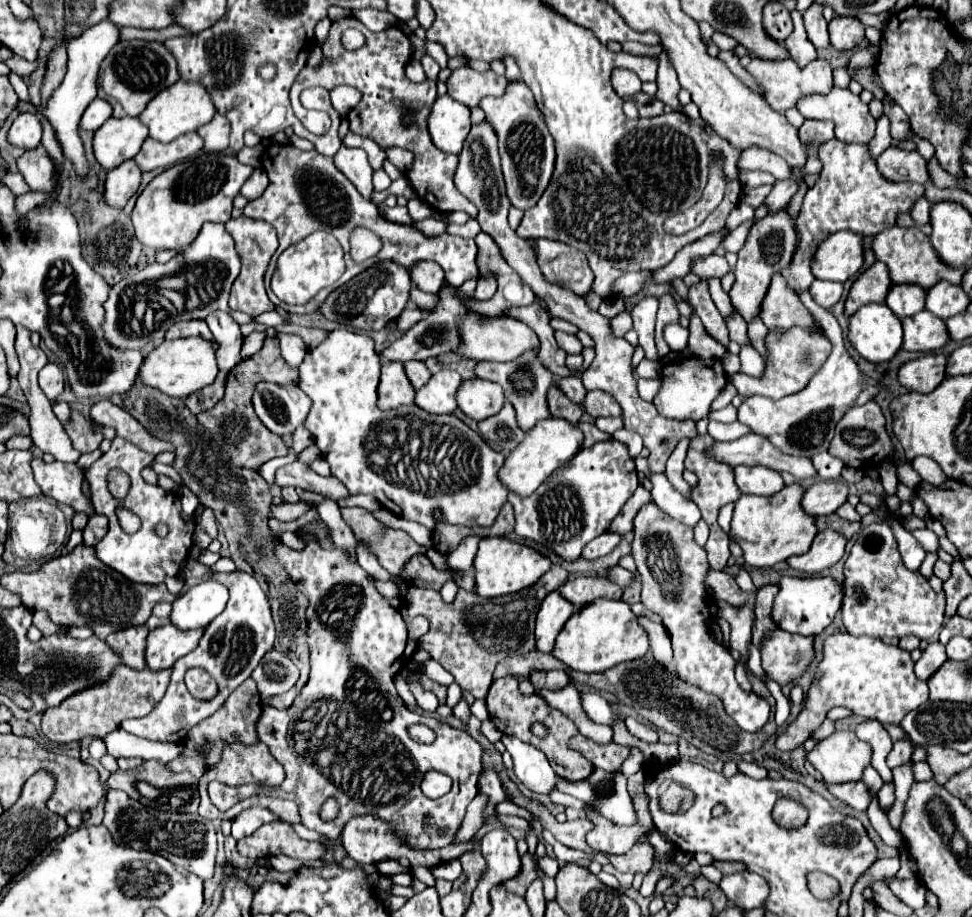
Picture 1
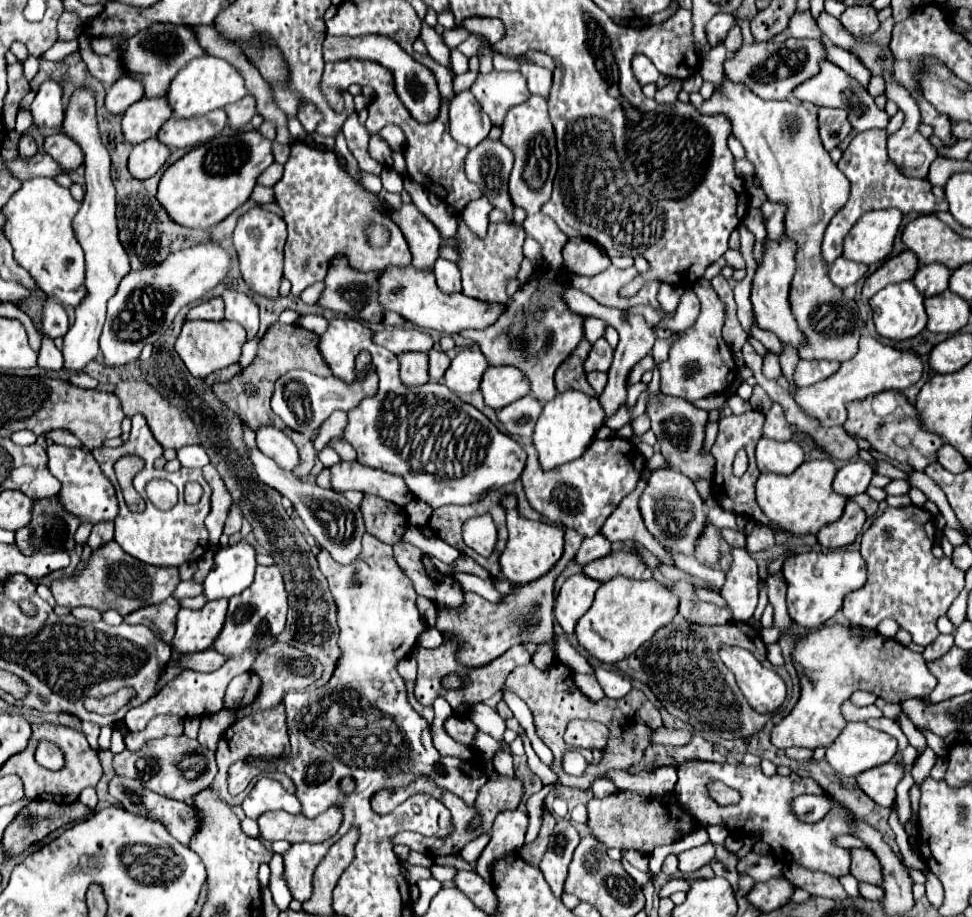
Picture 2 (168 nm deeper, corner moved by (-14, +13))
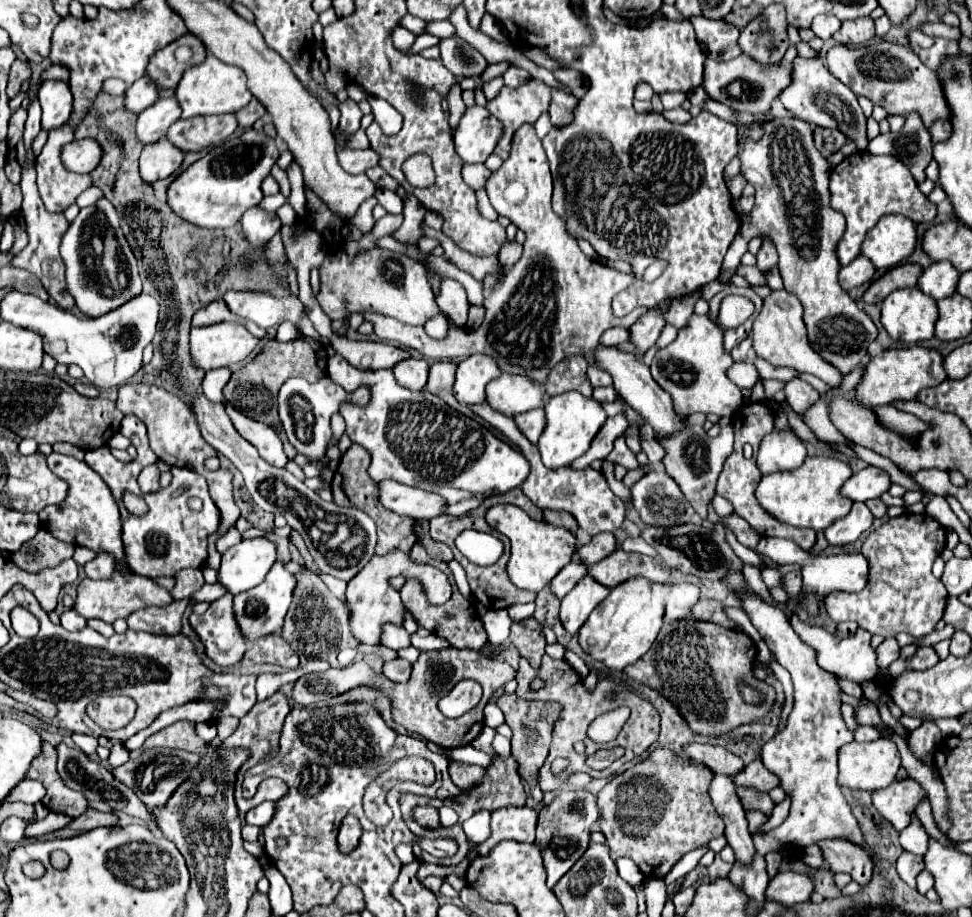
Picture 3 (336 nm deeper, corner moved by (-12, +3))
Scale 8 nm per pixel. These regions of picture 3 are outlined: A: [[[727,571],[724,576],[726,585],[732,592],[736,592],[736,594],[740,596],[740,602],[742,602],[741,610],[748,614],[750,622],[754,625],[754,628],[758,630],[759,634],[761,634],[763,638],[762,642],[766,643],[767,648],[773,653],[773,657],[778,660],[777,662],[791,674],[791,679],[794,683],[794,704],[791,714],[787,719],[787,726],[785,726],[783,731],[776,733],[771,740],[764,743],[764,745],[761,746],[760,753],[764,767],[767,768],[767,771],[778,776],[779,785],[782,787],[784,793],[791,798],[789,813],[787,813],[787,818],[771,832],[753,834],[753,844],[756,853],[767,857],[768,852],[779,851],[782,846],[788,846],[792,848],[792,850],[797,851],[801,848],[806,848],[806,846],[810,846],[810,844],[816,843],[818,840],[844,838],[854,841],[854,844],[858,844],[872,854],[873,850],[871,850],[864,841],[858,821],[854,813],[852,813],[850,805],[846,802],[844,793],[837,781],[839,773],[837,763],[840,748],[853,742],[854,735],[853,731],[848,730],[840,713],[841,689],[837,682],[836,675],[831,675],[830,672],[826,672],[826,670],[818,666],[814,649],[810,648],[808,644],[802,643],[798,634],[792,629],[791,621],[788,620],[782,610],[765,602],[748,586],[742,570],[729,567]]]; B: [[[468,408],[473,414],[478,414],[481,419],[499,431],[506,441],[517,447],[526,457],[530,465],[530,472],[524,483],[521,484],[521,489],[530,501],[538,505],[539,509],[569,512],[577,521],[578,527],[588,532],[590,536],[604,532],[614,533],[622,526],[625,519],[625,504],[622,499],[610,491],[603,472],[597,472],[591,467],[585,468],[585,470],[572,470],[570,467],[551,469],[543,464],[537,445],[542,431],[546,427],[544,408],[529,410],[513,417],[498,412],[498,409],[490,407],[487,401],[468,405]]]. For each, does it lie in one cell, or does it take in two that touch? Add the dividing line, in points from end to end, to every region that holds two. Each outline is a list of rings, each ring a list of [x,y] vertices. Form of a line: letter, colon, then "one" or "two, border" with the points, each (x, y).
A: one
B: two, border (513, 417), (517, 428), (529, 441), (536, 445)

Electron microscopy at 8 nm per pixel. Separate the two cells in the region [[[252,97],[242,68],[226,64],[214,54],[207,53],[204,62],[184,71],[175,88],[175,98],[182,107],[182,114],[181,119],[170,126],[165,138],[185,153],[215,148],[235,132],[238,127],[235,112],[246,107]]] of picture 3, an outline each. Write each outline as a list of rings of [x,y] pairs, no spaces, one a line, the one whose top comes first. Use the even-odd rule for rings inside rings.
[[[207,53],[204,62],[190,66],[184,71],[178,87],[175,88],[175,98],[182,107],[181,119],[226,114],[226,112],[235,113],[246,107],[252,97],[244,70],[239,66],[222,62],[211,53]]]
[[[235,113],[214,114],[211,116],[194,116],[178,119],[170,126],[165,138],[182,152],[203,151],[219,146],[229,139],[238,127]]]

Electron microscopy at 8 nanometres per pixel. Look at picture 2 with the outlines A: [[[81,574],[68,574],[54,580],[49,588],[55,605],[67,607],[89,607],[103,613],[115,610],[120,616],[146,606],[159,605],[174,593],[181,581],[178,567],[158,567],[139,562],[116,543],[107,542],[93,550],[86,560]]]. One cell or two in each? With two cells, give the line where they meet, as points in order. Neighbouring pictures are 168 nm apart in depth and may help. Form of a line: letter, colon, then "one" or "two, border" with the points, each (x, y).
A: one

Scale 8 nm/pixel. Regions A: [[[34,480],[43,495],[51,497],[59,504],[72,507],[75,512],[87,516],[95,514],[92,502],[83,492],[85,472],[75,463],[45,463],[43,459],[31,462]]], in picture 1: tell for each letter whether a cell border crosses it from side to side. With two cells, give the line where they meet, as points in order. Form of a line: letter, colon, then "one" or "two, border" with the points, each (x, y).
A: one

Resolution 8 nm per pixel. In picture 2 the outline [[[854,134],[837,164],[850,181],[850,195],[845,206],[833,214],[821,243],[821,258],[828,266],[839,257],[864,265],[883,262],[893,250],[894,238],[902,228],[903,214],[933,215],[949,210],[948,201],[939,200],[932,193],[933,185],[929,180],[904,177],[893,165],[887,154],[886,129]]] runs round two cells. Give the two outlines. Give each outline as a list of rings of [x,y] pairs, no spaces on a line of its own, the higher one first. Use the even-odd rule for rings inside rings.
[[[873,129],[854,133],[848,148],[842,153],[837,166],[849,179],[851,188],[845,206],[833,214],[821,243],[821,258],[827,265],[832,265],[841,257],[844,237],[864,213],[888,208],[896,208],[903,214],[917,212],[919,215],[933,215],[935,212],[949,210],[948,201],[939,200],[932,193],[933,185],[927,179],[904,177],[887,154],[886,129]]]
[[[896,208],[864,213],[844,237],[841,257],[864,265],[885,261],[902,228],[902,217]]]

